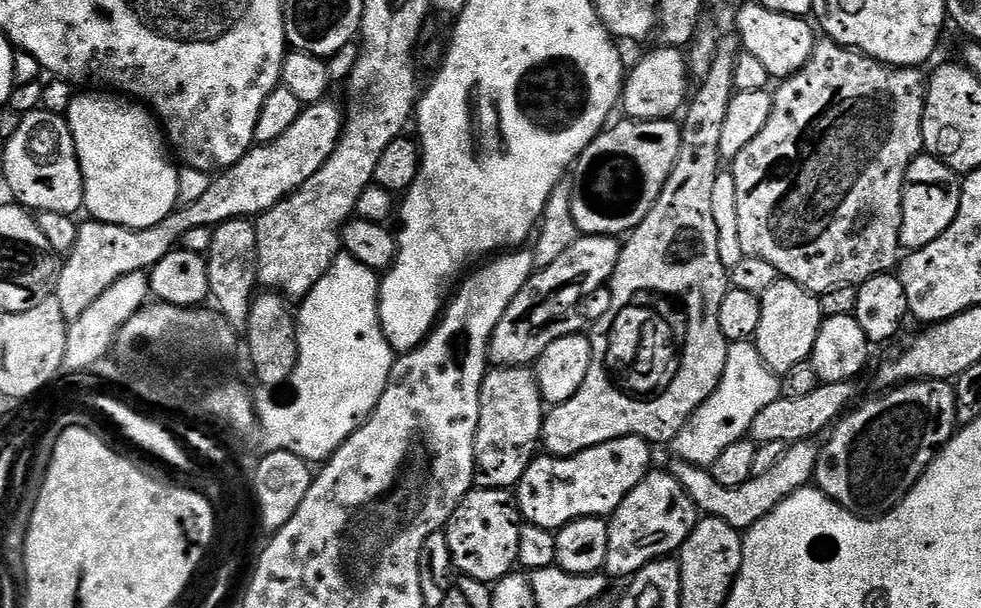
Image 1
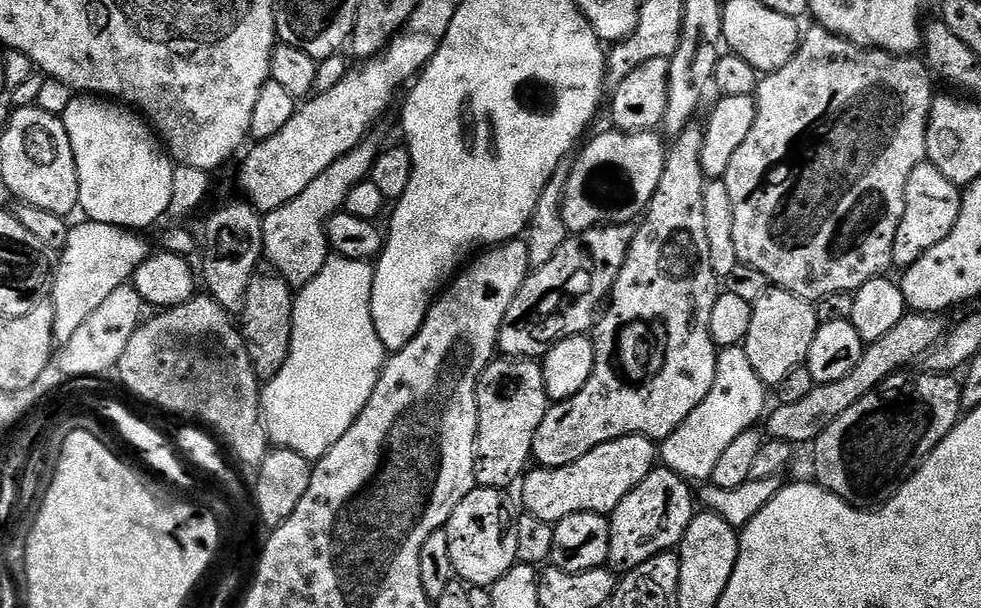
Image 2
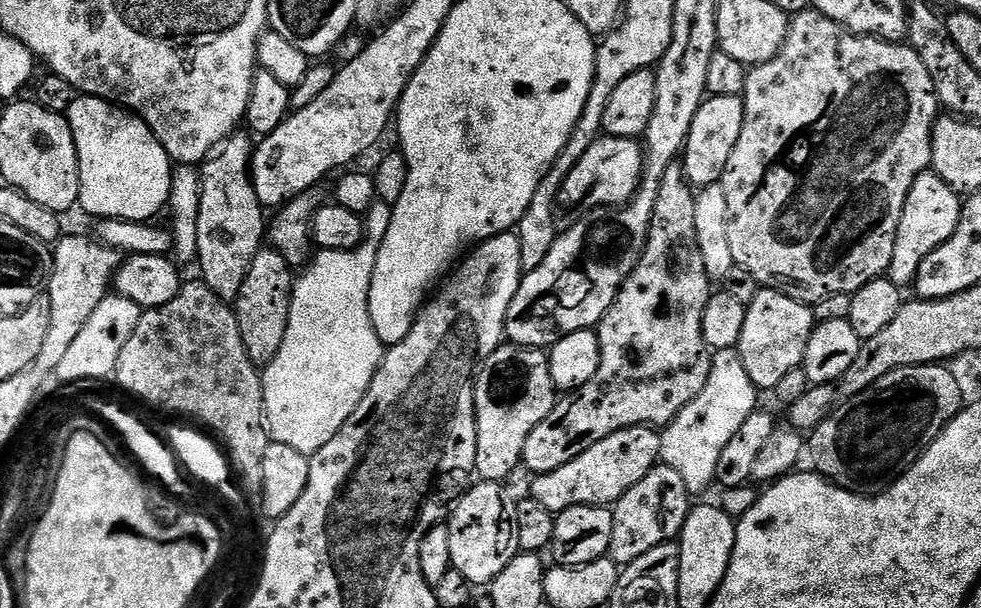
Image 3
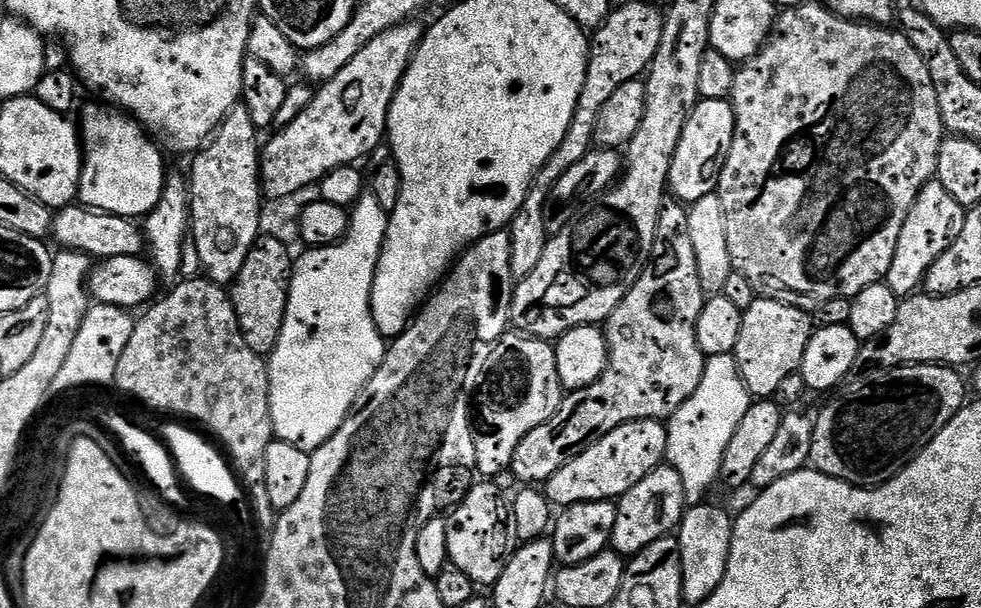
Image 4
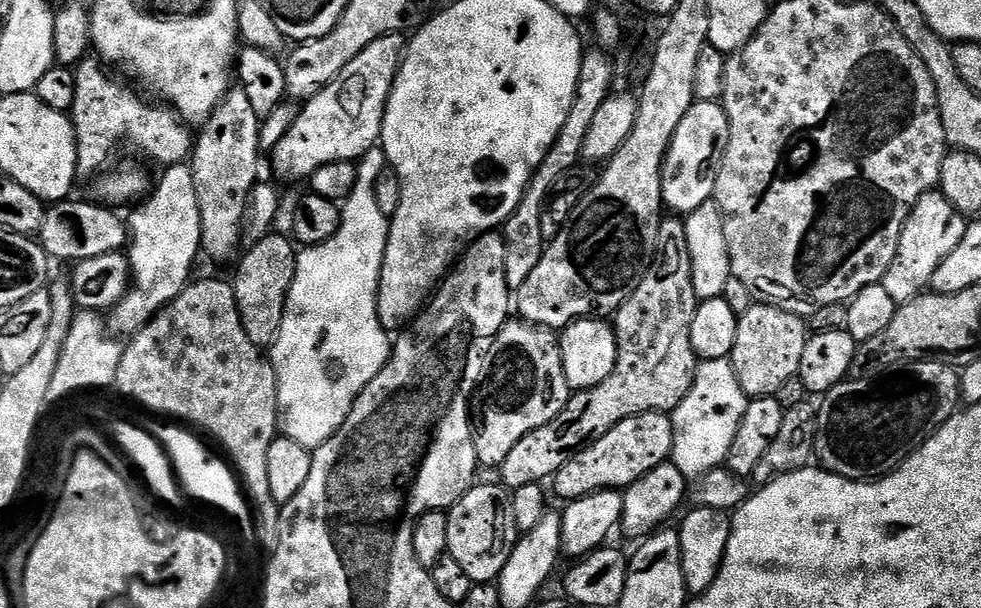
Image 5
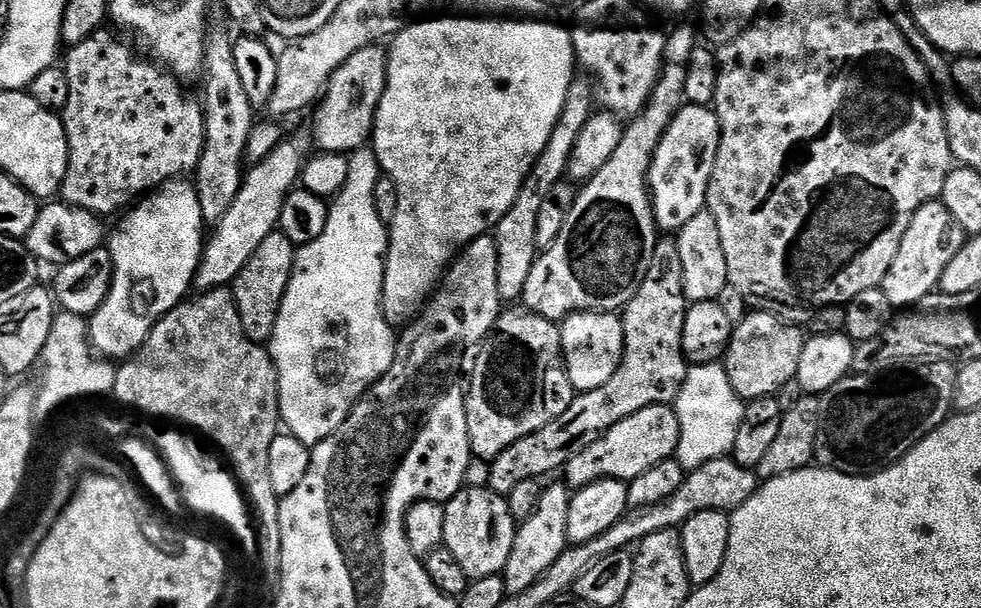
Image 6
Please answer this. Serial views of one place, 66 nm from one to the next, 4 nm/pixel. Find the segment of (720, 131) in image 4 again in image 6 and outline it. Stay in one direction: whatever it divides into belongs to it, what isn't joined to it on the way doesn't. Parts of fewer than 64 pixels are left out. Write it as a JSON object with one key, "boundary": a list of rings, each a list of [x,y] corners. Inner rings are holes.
{"boundary":[[[685,103],[672,119],[648,171],[648,190],[652,198],[652,213],[661,233],[676,234],[698,213],[705,211],[708,202],[710,174],[718,158],[720,127],[715,111],[697,104]]]}

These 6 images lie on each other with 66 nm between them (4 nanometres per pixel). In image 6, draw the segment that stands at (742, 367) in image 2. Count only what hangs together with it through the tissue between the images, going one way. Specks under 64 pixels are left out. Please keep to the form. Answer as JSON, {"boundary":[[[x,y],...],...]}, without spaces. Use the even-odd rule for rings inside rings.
{"boundary":[[[723,363],[692,364],[684,379],[684,412],[682,408],[682,455],[679,462],[685,473],[693,472],[706,462],[723,460],[738,438],[738,426],[742,426],[746,401],[730,386]]]}

